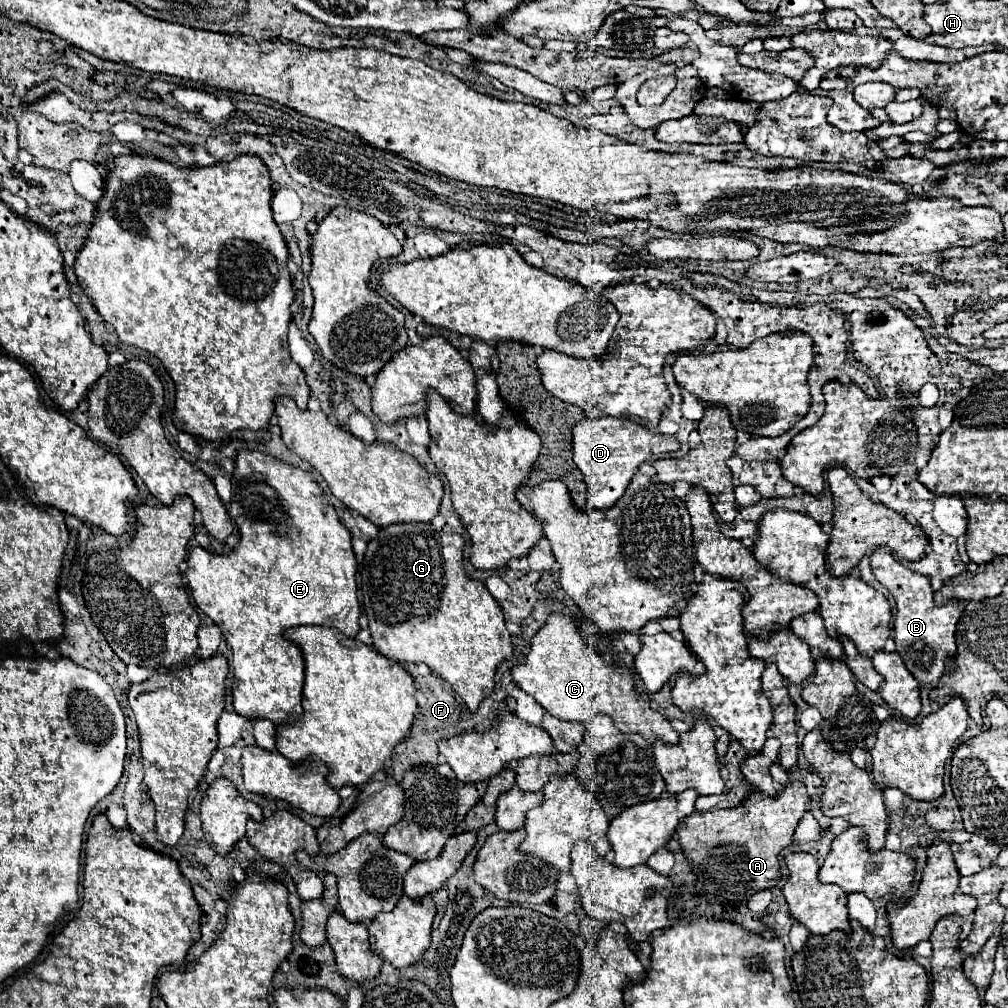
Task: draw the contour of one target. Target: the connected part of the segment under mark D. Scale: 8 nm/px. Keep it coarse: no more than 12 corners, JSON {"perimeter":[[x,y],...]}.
{"perimeter":[[582,420],[572,452],[586,511],[612,508],[676,438],[632,420]]}

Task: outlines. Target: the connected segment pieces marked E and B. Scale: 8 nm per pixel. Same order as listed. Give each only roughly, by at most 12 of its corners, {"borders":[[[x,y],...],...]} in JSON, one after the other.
{"borders":[[[242,450],[240,544],[192,548],[234,710],[290,724],[284,630],[360,632],[352,536],[308,472]],[[890,552],[870,558],[896,600],[894,642],[920,684],[956,656],[964,602],[936,608],[930,580]]]}

